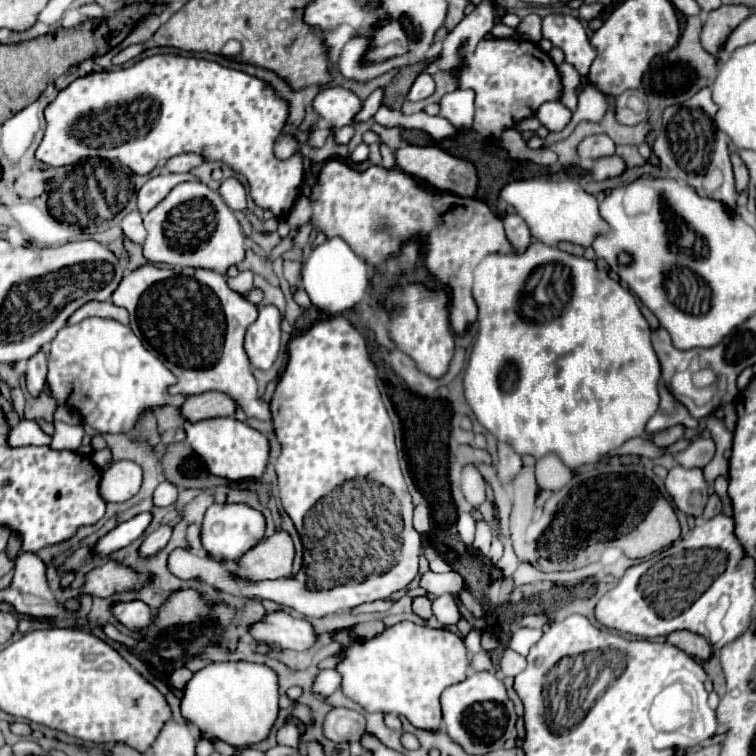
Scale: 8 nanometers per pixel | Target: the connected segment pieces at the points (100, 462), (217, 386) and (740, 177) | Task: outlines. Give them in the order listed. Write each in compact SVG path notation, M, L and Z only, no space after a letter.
M106 446L106 448L102 448L102 450L94 450L92 454L90 454L90 460L102 470L108 462L112 462L112 450Z
M144 264L120 280L110 302L130 312L130 330L178 378L178 382L168 388L168 394L182 392L192 396L208 390L218 390L230 394L240 406L258 398L258 384L242 348L244 330L256 320L258 310L254 304L246 302L242 294L234 292L226 284L224 274L206 268L156 268L152 264Z
M730 154L732 158L732 166L734 166L734 178L736 178L736 190L742 192L748 186L748 170L744 166L744 162L740 160L738 154Z

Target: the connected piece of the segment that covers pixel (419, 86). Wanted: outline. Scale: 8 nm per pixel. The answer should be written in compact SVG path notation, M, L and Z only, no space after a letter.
M420 72L418 78L414 80L410 92L408 92L408 100L424 100L434 92L434 80L428 72Z

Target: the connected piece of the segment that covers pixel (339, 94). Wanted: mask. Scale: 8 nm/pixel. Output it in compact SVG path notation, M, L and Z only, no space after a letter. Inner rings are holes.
M326 86L316 94L312 106L322 120L340 128L340 126L352 124L352 118L356 110L360 110L362 102L354 92L342 86Z

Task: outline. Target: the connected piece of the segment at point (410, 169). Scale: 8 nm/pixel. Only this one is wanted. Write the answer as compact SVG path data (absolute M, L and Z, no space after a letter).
M406 144L406 146L398 148L394 152L394 156L396 156L396 164L404 172L428 180L438 190L448 190L448 192L454 192L454 194L460 194L460 196L474 196L474 192L476 192L478 176L476 176L474 164L470 164L462 158L450 156L448 152L440 150L438 146L412 146L412 144Z

